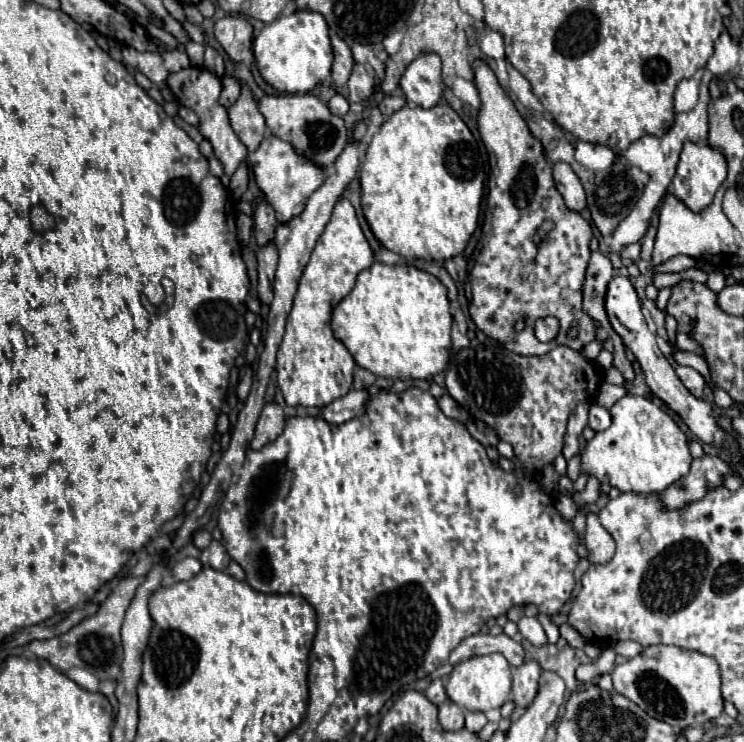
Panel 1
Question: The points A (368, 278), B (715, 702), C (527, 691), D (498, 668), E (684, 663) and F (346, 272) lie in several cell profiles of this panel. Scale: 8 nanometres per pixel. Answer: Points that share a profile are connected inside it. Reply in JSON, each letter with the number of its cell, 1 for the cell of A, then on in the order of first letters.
{"A":1,"B":2,"C":3,"D":4,"E":2,"F":5}

